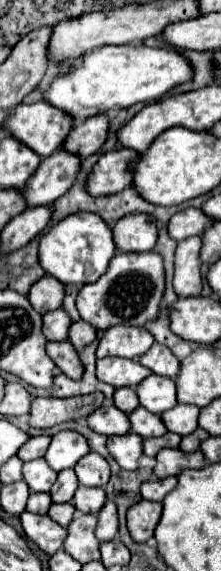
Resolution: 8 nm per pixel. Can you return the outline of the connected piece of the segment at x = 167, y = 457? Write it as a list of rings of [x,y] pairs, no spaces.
[[[163,449],[157,453],[155,475],[159,479],[169,475],[179,475],[183,469],[201,469],[205,465],[205,455],[201,451],[183,453],[181,449]]]

